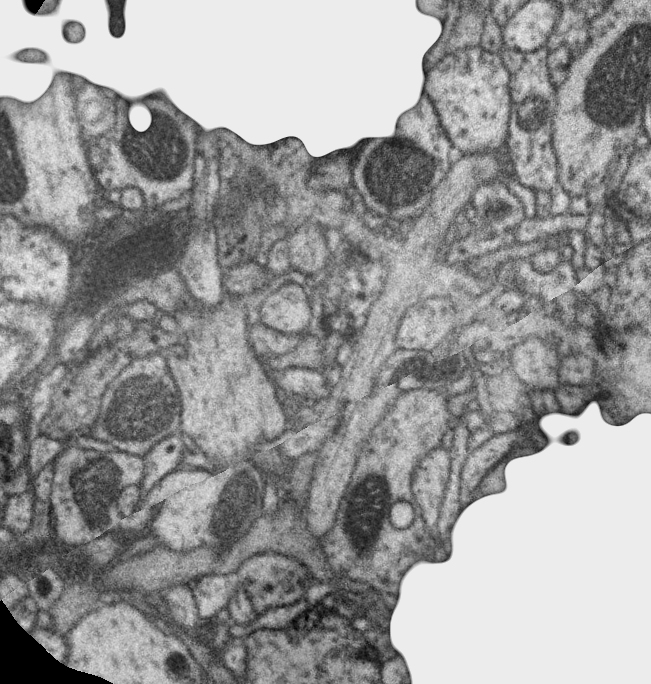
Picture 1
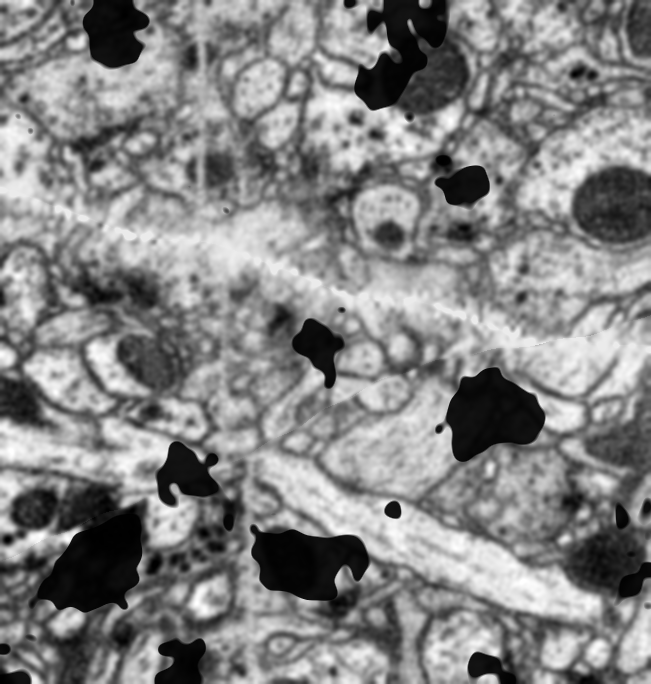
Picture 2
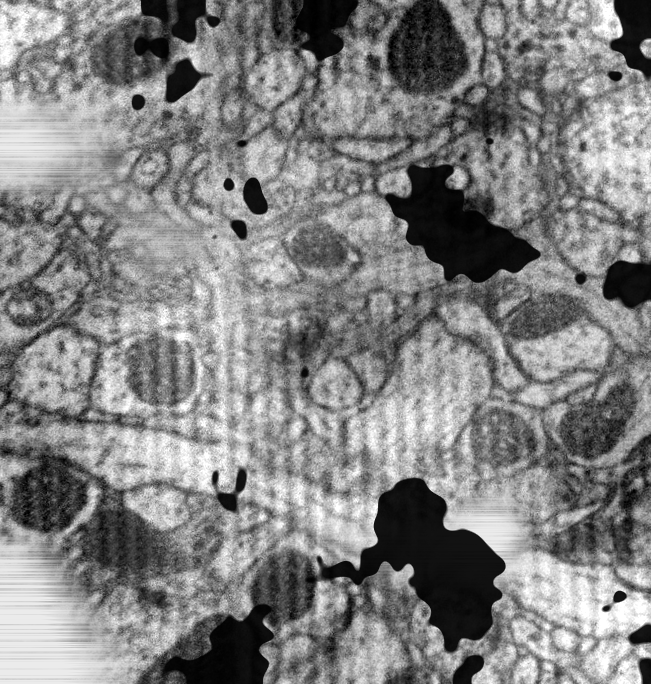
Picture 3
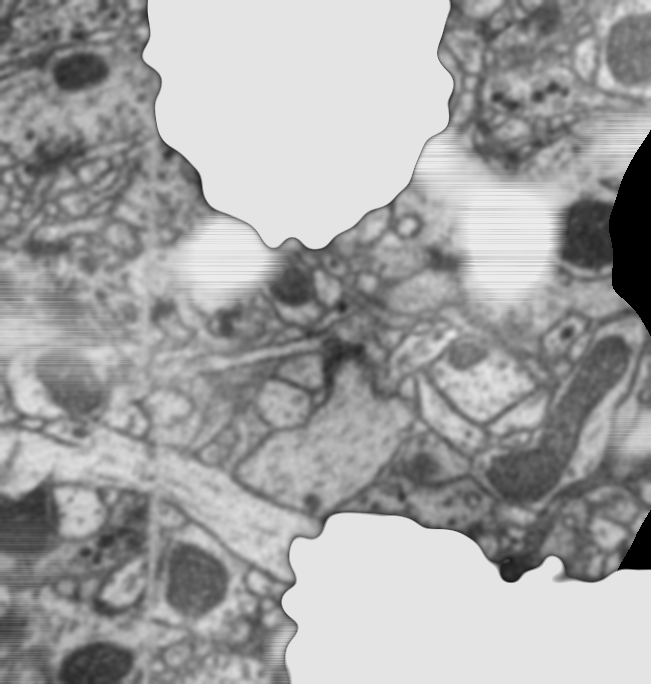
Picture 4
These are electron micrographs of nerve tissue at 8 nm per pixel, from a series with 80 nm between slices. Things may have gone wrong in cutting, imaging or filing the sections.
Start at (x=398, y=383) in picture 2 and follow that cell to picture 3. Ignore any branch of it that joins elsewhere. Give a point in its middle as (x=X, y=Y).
(x=336, y=385)

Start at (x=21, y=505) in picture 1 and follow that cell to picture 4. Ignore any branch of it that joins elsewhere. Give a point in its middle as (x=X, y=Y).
(x=609, y=535)

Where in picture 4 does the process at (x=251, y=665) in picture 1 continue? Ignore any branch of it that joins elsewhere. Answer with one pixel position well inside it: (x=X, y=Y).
(x=585, y=204)

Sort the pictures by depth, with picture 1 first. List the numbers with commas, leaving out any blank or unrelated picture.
1, 3, 4, 2

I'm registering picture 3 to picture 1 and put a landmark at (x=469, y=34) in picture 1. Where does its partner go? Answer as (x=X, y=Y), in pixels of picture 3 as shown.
(x=5, y=406)

